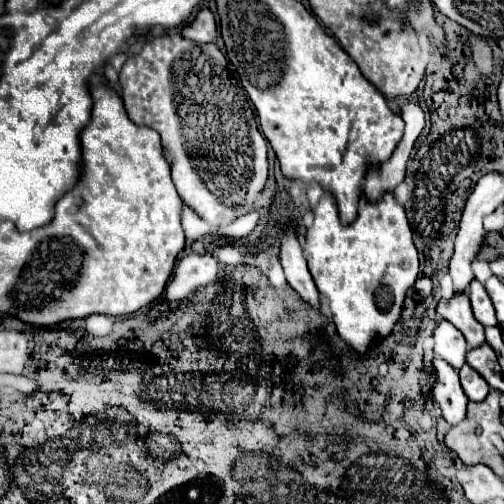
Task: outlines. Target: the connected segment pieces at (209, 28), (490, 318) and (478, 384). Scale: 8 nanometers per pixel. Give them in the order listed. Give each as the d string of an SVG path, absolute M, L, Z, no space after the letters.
M201 8L197 12L197 16L193 18L193 22L189 22L181 28L181 36L201 42L201 44L213 42L217 38L217 26L215 26L215 18L209 12L209 8Z
M473 280L469 286L469 298L471 298L471 306L473 306L473 314L475 318L483 324L483 326L497 326L497 318L495 318L495 308L491 304L491 298L487 294L487 290L483 288L481 282Z
M465 364L459 370L459 376L461 376L461 386L463 386L469 400L481 402L489 394L489 384L469 364Z

